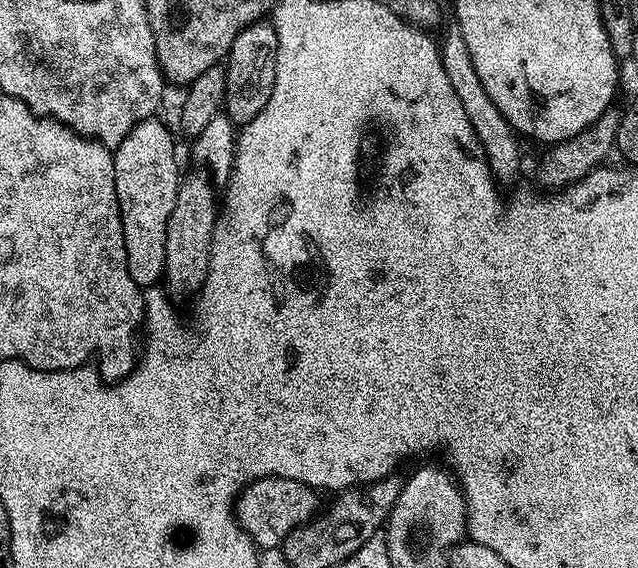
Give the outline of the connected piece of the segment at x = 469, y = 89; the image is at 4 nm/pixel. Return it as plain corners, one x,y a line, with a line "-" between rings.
458,29
451,31
441,38
441,53
445,76
449,76
449,84
453,84
453,92
457,92
457,100
461,100
461,108
465,108
465,116
469,116
469,124
473,124
473,132
483,149
483,155
487,157
487,163
491,169
491,176
496,183
511,182
519,174
519,142
520,139
515,129
505,120
505,116
489,100
489,92
481,84
477,76
477,68
473,68
473,60
469,56
469,48
465,40
459,35

